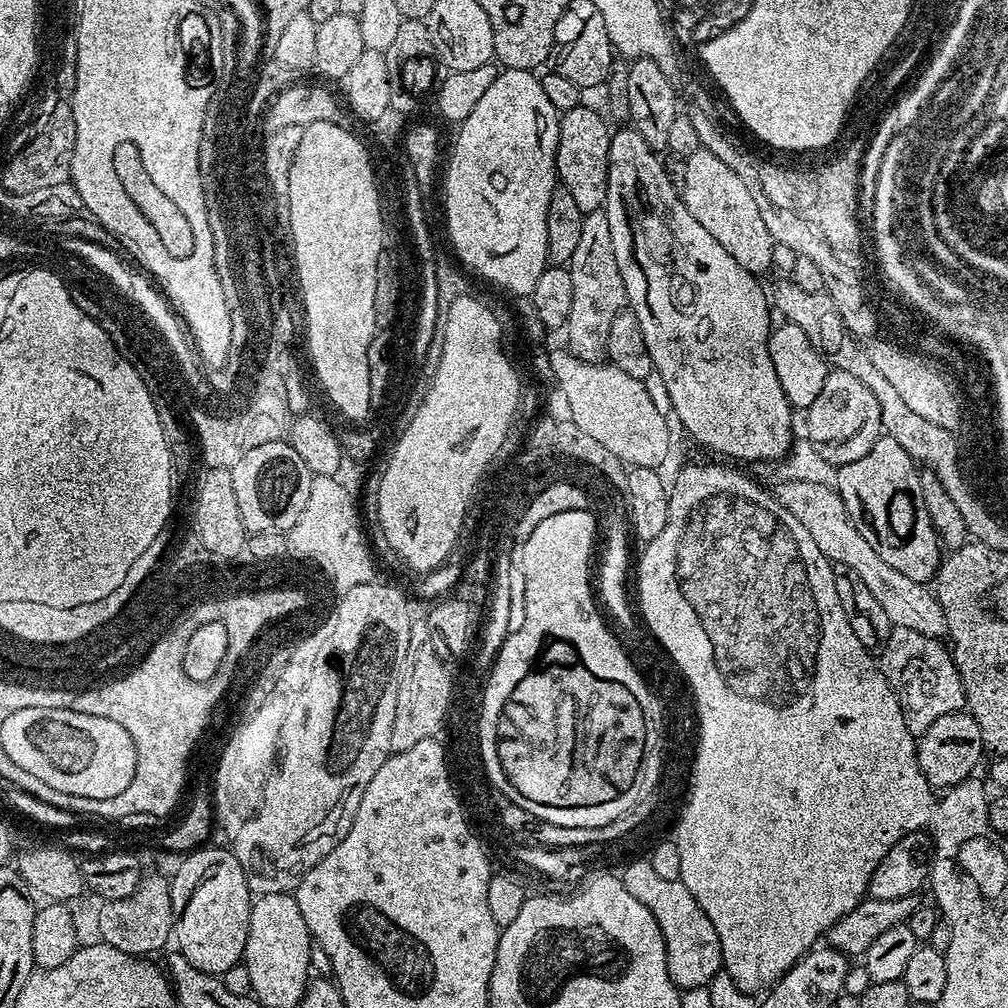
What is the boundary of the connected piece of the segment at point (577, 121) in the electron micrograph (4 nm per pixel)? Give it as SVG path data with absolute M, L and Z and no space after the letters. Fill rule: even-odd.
M579 107L563 113L560 118L560 137L556 151L556 175L559 183L574 198L578 210L586 214L599 212L606 202L608 189L608 151L612 132L605 117L594 110Z

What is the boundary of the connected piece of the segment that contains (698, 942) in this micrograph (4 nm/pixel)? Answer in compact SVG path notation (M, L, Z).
M637 863L627 869L625 879L626 890L630 890L630 895L638 898L638 902L642 902L642 906L646 906L650 914L654 914L662 930L662 938L666 942L666 962L670 978L677 988L685 990L708 986L716 973L721 971L722 950L718 930L714 930L714 922L706 918L706 910L698 906L694 894L686 890L681 880L661 878L657 871L644 863Z

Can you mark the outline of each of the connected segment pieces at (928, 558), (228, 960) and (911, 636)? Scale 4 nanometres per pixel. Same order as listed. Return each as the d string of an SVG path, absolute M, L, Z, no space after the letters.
M881 435L872 443L870 450L862 454L862 458L839 465L835 472L834 487L840 493L854 526L858 526L858 534L862 534L862 538L866 538L866 542L870 542L870 546L874 546L879 556L894 566L894 570L906 574L906 578L914 578L914 582L928 584L940 569L942 545L930 522L930 514L926 512L926 502L922 500L921 469L917 461L912 460L910 454L894 442L894 438Z
M201 846L185 855L184 860L170 876L172 890L172 930L174 944L177 944L179 955L185 956L195 968L203 972L222 974L230 966L241 963L244 958L244 947L250 930L250 914L254 897L248 889L244 868L238 862L236 853L227 847Z
M893 627L878 656L886 682L900 703L902 718L914 738L919 738L942 714L959 712L965 707L964 683L958 674L952 653L935 636L918 634L918 630Z

